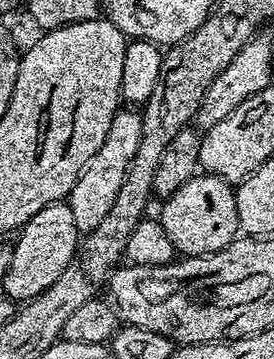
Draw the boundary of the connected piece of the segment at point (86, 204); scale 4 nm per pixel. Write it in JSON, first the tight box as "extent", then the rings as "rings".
{"extent":[67,108,142,231],"rings":[[[133,108],[118,109],[111,128],[107,132],[107,140],[103,140],[99,152],[87,163],[85,171],[79,176],[75,188],[69,193],[67,199],[71,213],[75,215],[78,231],[94,230],[103,220],[103,216],[107,216],[107,212],[111,212],[111,208],[115,204],[115,196],[119,196],[119,188],[123,188],[129,165],[139,152],[139,142],[142,136],[140,113]]]}

